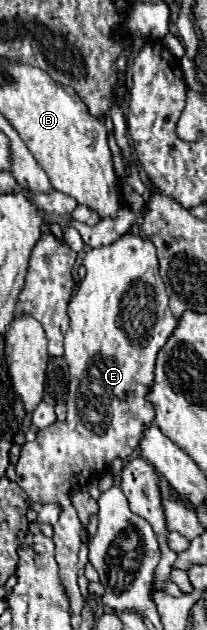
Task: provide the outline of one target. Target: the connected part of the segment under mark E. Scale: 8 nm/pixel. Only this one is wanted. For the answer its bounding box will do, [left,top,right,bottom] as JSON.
[17,232,177,614]

